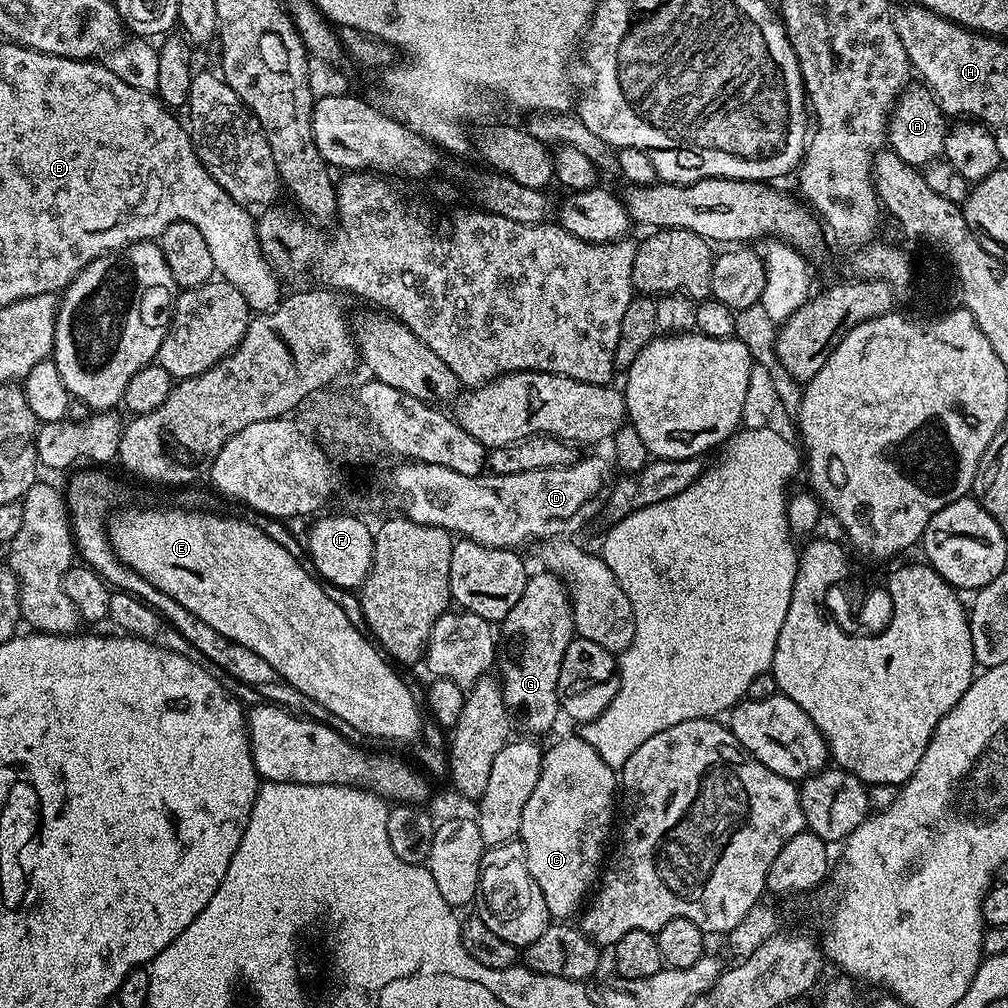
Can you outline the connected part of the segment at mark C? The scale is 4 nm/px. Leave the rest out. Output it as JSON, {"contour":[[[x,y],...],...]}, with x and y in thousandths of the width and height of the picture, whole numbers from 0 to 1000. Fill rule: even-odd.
{"contour":[[[567,728],[539,747],[536,771],[530,786],[526,788],[526,792],[523,792],[521,802],[518,804],[514,833],[520,838],[526,867],[530,875],[534,875],[534,883],[538,883],[538,891],[542,891],[545,910],[560,915],[567,911],[563,909],[570,910],[580,900],[597,865],[597,854],[601,849],[599,836],[602,835],[603,828],[606,825],[608,828],[609,825],[607,801],[610,798],[612,801],[612,767],[605,760],[601,760],[601,756],[597,756],[597,748],[593,748],[593,744],[585,740],[585,736],[576,734],[574,729]]]}

